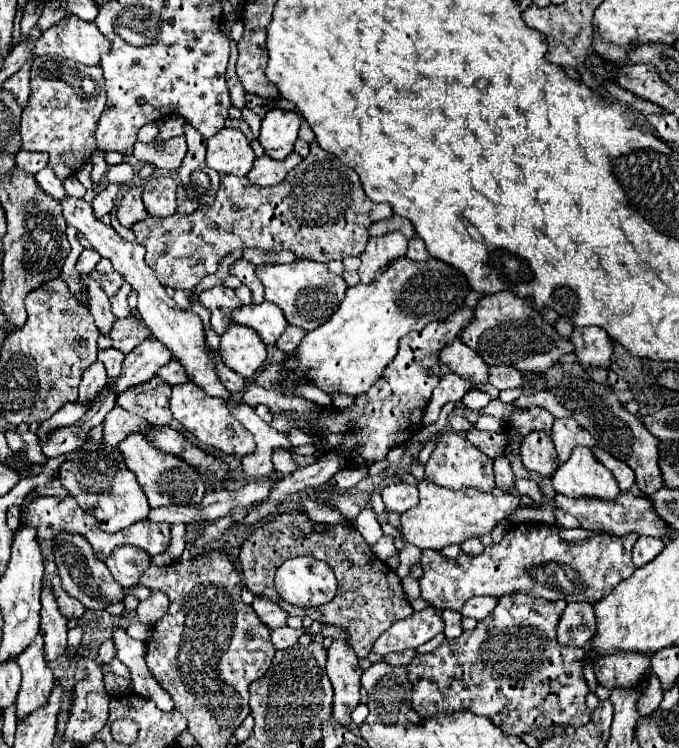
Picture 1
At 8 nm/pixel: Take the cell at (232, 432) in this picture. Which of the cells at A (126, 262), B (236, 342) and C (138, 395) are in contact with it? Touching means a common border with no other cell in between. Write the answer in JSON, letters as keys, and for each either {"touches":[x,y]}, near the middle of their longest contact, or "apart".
{"A":{"touches":[208,394]},"B":"apart","C":{"touches":[169,403]}}

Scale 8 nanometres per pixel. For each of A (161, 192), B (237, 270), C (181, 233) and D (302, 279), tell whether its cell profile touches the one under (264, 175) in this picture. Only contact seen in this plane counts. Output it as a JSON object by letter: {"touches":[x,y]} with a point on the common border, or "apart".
{"A":"apart","B":"apart","C":{"touches":[277,183]},"D":"apart"}

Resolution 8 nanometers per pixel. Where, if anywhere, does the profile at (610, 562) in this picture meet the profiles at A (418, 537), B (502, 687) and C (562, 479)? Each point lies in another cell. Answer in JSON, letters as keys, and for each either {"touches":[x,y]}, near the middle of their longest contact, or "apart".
{"A":{"touches":[431,550]},"B":{"touches":[515,592]},"C":"apart"}

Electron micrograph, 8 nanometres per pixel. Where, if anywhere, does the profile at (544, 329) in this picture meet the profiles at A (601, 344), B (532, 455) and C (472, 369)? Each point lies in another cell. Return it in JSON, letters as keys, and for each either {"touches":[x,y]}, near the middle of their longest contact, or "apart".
{"A":{"touches":[572,345]},"B":"apart","C":{"touches":[474,350]}}

